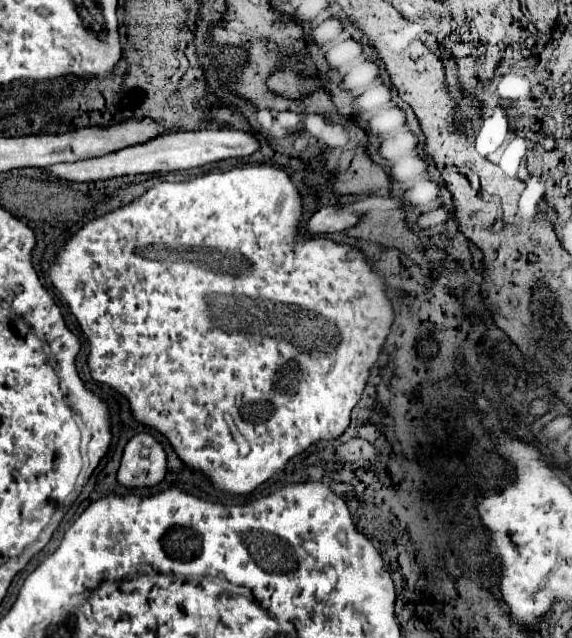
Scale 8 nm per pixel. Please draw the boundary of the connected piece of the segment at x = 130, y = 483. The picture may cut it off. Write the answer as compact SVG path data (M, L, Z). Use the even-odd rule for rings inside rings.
M150 434L134 436L122 456L122 464L118 468L118 482L126 488L138 490L156 486L166 474L166 454L156 438Z

